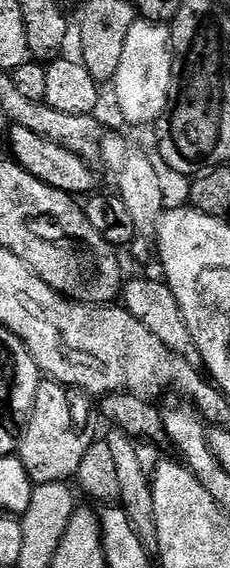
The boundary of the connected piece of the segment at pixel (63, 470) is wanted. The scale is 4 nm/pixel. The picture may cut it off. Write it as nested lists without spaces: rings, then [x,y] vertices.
[[[48,378],[42,379],[37,387],[33,411],[25,422],[19,445],[21,461],[34,485],[72,481],[79,470],[79,462],[83,462],[83,454],[87,454],[91,440],[77,425],[72,395],[74,393],[66,385]]]

